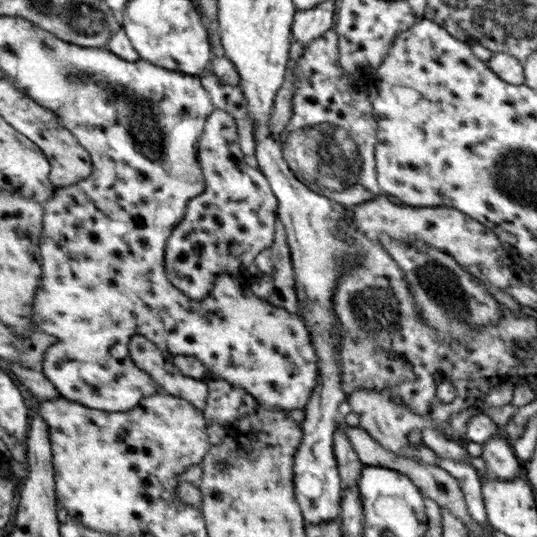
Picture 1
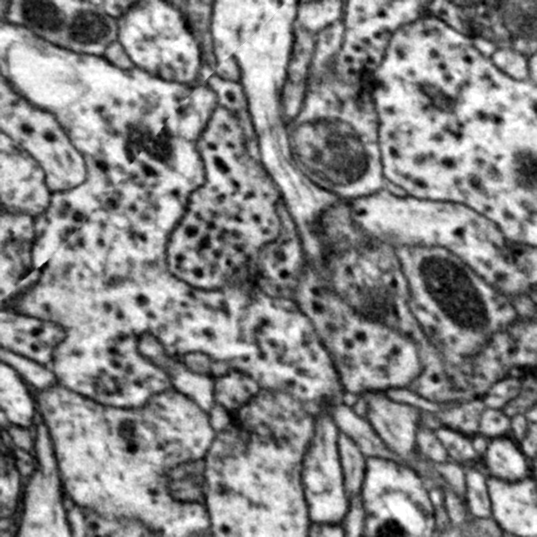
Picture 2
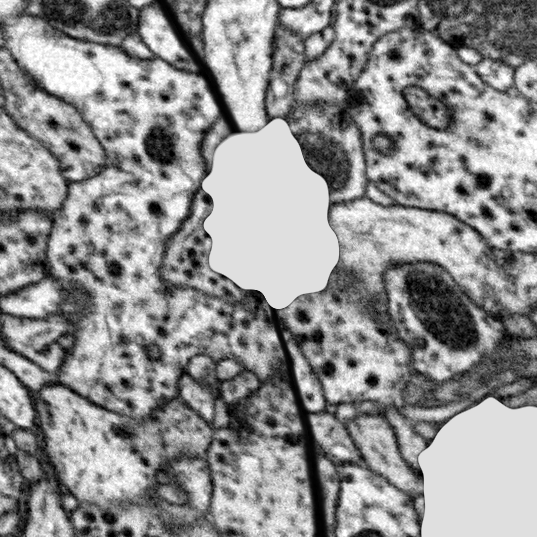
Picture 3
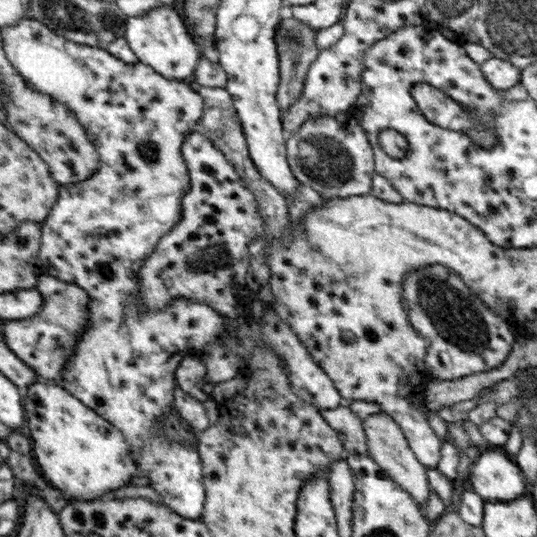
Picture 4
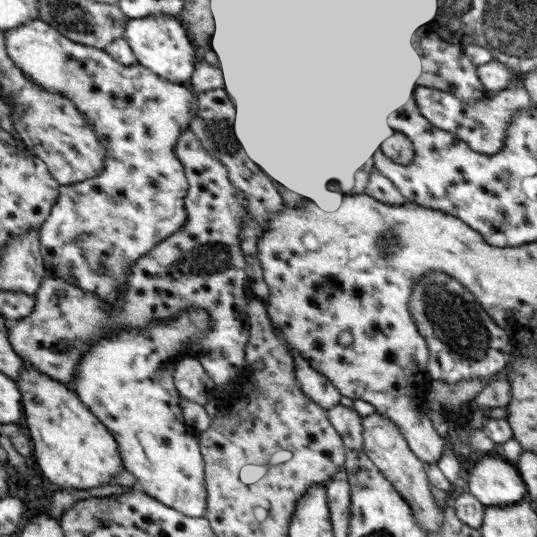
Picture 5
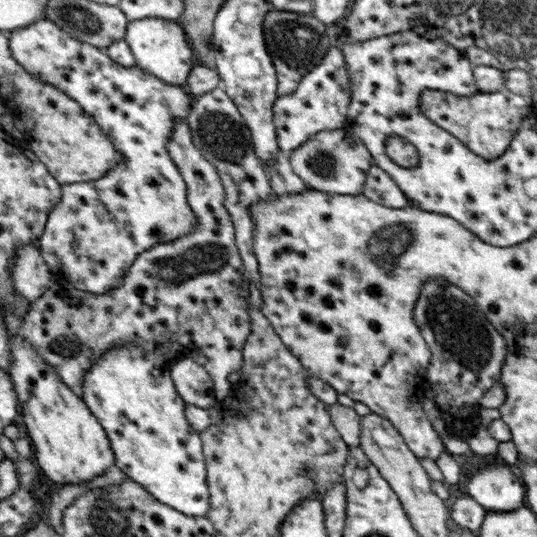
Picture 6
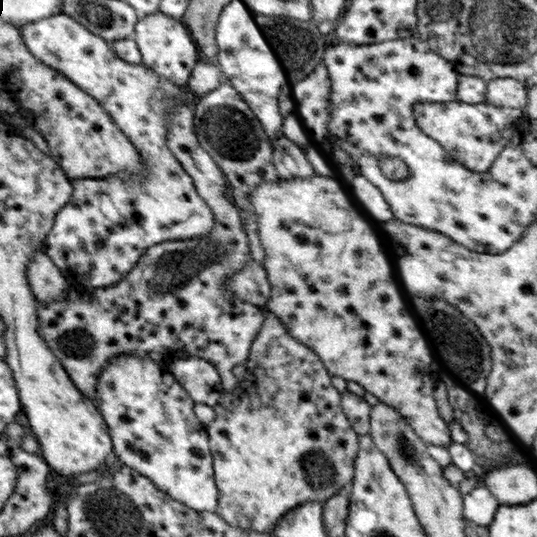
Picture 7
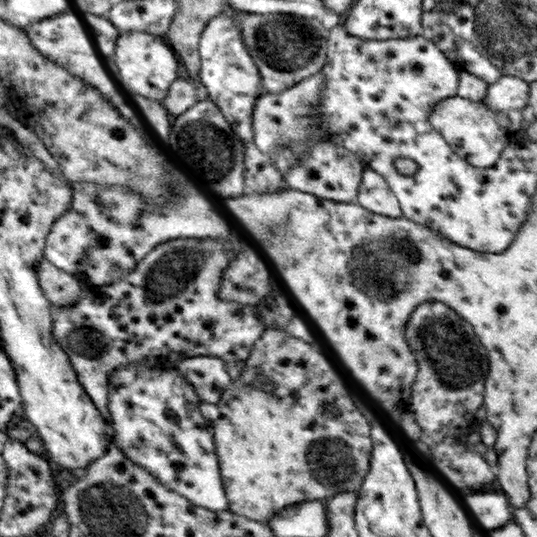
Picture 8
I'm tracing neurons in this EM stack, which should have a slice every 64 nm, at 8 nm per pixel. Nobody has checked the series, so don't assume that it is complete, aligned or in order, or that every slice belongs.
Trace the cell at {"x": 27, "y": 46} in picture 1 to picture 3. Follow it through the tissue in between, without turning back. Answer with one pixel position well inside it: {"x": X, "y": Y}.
{"x": 111, "y": 236}

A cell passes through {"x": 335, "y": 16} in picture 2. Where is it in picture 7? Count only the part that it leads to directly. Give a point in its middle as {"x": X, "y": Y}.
{"x": 327, "y": 4}

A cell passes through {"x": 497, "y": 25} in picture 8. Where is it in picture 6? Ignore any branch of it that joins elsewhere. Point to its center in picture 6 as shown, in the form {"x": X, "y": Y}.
{"x": 473, "y": 2}

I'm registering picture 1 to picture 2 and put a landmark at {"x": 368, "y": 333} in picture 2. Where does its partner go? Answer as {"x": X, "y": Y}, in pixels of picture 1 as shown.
{"x": 362, "y": 339}

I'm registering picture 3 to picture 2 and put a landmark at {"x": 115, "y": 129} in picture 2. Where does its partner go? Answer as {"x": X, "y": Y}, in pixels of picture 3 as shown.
{"x": 133, "y": 119}

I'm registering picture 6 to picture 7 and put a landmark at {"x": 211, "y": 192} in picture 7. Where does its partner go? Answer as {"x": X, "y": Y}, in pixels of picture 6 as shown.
{"x": 202, "y": 199}

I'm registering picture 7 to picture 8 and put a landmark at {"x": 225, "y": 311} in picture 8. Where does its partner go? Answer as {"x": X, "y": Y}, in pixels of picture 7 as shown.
{"x": 221, "y": 314}

